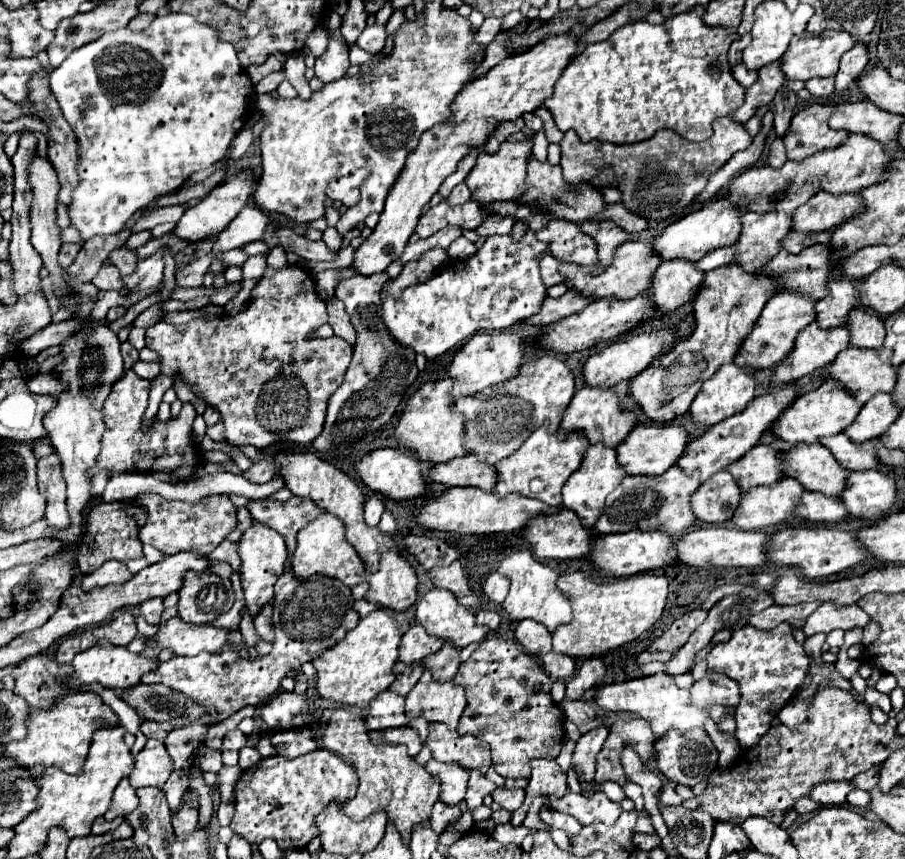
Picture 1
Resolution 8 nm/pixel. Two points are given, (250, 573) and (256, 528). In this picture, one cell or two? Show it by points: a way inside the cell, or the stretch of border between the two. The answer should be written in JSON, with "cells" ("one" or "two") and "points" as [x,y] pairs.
{"cells":"one","points":[[252,551]]}

